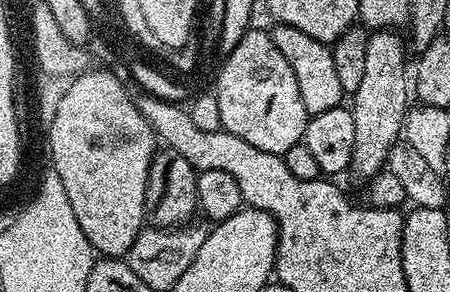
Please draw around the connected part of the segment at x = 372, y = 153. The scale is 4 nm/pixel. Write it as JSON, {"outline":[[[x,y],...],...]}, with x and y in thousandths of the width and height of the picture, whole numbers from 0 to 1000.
{"outline":[[[880,99],[831,103],[816,137],[807,277],[780,329],[789,411],[789,507],[780,521],[776,582],[804,616],[831,610],[858,579],[864,514],[887,486],[900,438],[900,408],[913,373],[913,267],[900,257],[904,144]]]}

